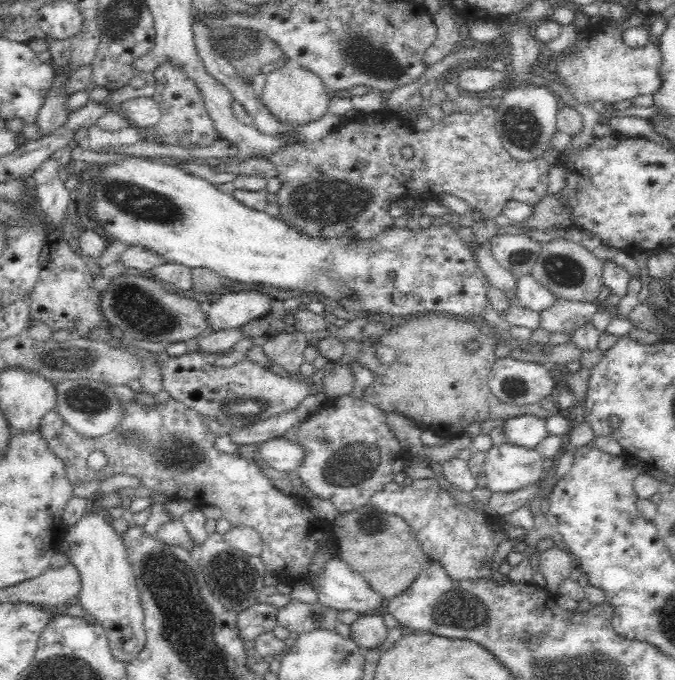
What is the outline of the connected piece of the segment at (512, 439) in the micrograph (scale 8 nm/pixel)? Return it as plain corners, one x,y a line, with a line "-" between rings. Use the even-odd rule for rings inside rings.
534,414
507,418
503,422
506,443
534,449
548,435
545,419

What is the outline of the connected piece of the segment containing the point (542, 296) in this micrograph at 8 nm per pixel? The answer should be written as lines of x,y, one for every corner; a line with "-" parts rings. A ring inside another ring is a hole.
531,275
520,276
516,278
516,282
516,301
524,308
541,313
543,310
548,310
557,299

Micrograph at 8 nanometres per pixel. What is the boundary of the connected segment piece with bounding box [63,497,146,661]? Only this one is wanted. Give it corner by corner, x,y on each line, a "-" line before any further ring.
97,497
87,499
89,507
86,512
77,524
67,527
63,536
70,549
69,562
76,567
81,578
81,589
75,601
104,627
114,660
128,661
146,644
140,595
121,535
114,531
106,510
93,508
95,499

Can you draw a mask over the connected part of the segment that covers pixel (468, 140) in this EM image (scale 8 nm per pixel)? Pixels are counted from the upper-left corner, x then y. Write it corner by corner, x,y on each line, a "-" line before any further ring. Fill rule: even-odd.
482,107
480,112
476,114
466,114
460,111
445,116
438,124
434,125
431,130
428,131
416,131
408,123
409,117
400,116
400,112
394,113
390,111
378,111
376,113
365,113
359,115
359,117
353,120
346,120
335,128
330,134
321,138
320,141
310,140
303,141
296,144
286,144
283,149
280,149
277,153
274,153
270,158
267,158
278,168
277,176
282,182
282,186
277,192
278,205
280,206
280,214
278,219
290,224
290,227
294,227
300,232
308,234
310,237
322,237
324,239
338,239
339,237
352,237
352,239
371,240
383,233
387,232
387,229
394,227
393,218
388,215
388,206
392,203
400,203
405,197
411,196
422,197
429,201
435,202
442,192
450,192
454,196
466,201
466,203
475,211
480,211
484,215
484,219
494,219
497,215
503,213
503,209
509,201
524,202
528,205
536,205
540,200
546,198
548,192
549,177
552,173
552,162
544,157
535,158
529,161
519,161
514,159
508,151
502,146
501,137
497,133
497,118
496,108
-
403,146
412,146
413,156
410,159
406,159
400,153

